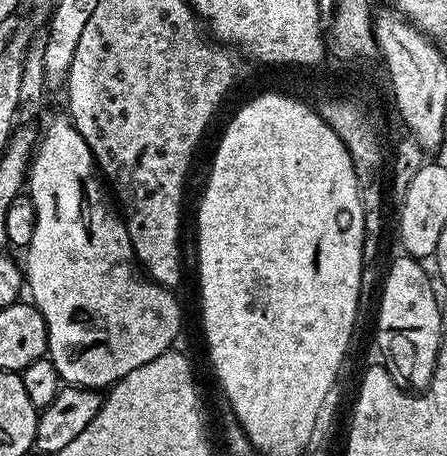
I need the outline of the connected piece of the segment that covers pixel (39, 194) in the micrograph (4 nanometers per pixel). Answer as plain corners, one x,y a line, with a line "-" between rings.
62,118
62,120
53,120
45,128
45,133
39,136
35,144
35,151
29,161
29,170
27,173
27,195
33,201
33,233
31,242
23,259
23,276
27,281
27,292
30,292
31,302
43,314
43,322
47,322
47,338
49,339
49,350
47,359
52,362
57,371
58,377
66,385
74,388
92,388
94,390
108,390
113,387
117,381
122,380
131,370
143,366
143,362
151,362
151,358
159,358
159,354
170,351
174,347
173,339
181,332
181,304
173,297
174,293
162,284
156,284
144,275
139,267
137,257
133,254
133,243
129,237
129,232
125,228
125,222
122,213
115,207
110,193
105,193
106,185
103,183
103,177
93,159
91,150
87,142
75,130
72,120

